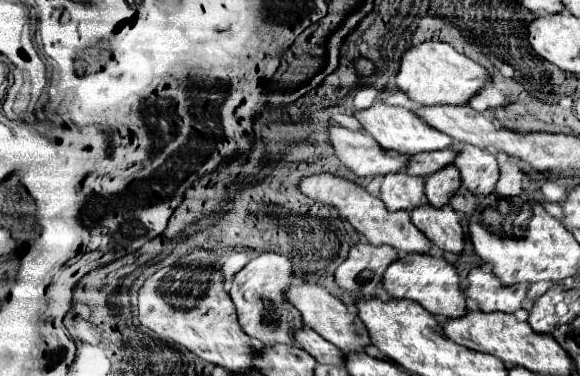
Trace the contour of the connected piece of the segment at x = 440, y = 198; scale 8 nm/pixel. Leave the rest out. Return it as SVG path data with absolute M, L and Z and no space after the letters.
M448 164L448 168L440 168L440 172L434 172L432 176L426 176L424 180L424 194L428 196L428 202L434 206L448 204L450 194L454 194L460 186L460 172L454 164Z

